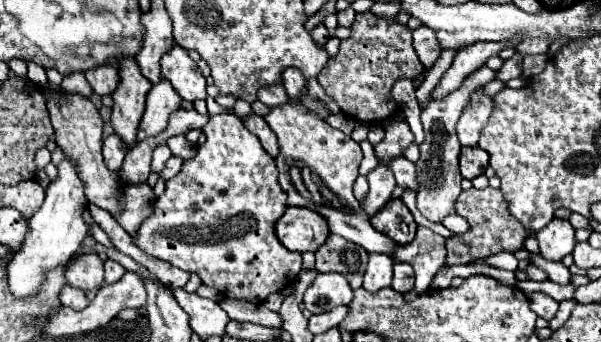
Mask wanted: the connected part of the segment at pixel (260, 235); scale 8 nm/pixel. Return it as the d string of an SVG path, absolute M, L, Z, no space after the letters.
M230 112L212 116L202 132L206 134L206 142L198 148L198 154L186 160L182 170L166 182L164 194L156 198L152 214L140 224L132 240L148 256L198 274L202 284L216 288L222 296L260 304L268 294L292 286L302 266L302 254L284 250L274 234L276 218L286 210L286 194L278 184L274 158L260 146L258 138L244 128L242 120Z

